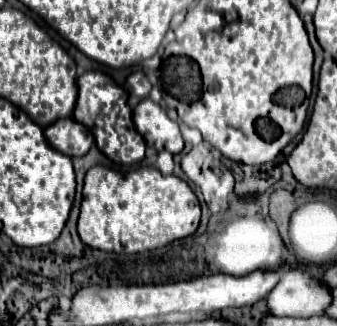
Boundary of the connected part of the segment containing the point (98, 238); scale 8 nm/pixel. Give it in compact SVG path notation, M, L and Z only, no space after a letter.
M104 165L88 169L84 179L78 235L82 243L102 251L142 253L192 235L200 223L200 201L190 185L176 175L162 175L156 167L118 171Z

